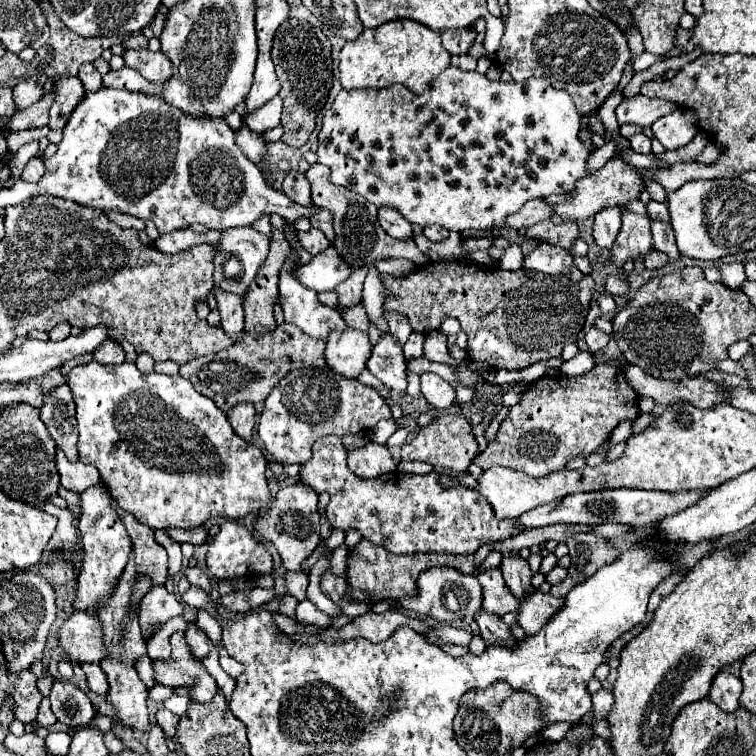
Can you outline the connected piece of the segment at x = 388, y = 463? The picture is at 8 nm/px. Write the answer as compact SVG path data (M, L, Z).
M368 442L366 446L348 452L348 468L362 478L374 478L396 470L396 462L386 446Z

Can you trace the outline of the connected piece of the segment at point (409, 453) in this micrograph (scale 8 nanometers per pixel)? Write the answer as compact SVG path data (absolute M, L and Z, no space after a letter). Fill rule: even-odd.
M462 412L444 414L436 418L432 424L420 428L420 432L412 442L406 442L402 446L402 460L422 460L432 464L436 470L444 468L454 474L464 474L472 464L472 460L476 458L476 454L478 454L478 442L472 434L472 424Z

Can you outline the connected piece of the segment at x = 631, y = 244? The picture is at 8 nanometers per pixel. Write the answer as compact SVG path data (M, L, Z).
M622 210L622 228L612 246L612 262L622 266L628 258L644 256L652 250L650 236L650 220L642 214L632 214L630 210Z

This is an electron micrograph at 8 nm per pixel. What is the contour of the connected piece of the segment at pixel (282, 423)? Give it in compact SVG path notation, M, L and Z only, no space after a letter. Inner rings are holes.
M328 368L290 370L270 392L260 414L258 436L266 452L280 464L304 464L312 456L312 444L326 436L346 436L372 430L380 420L390 420L390 404L372 386L352 378L340 378Z

